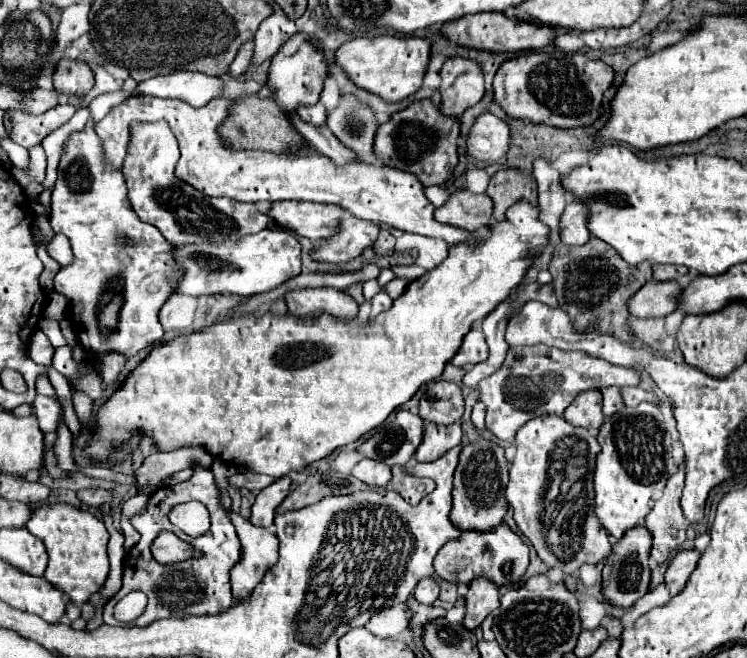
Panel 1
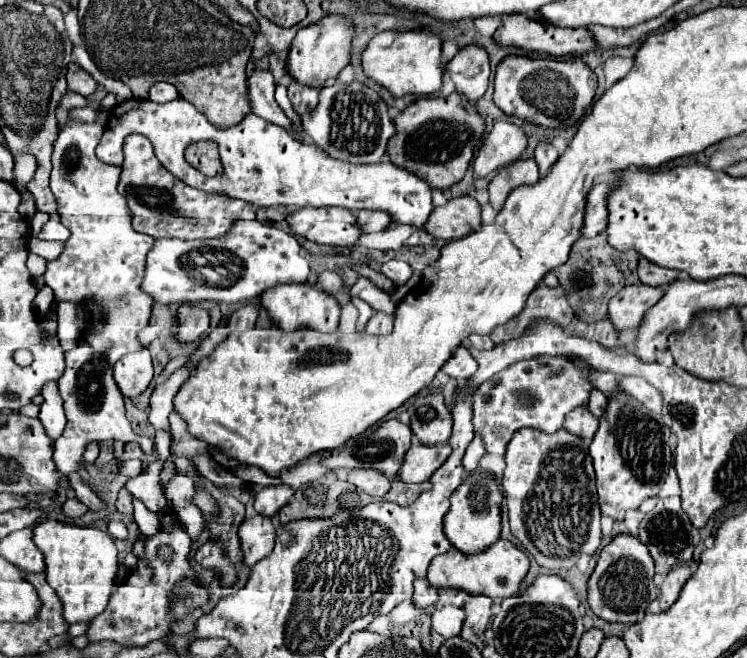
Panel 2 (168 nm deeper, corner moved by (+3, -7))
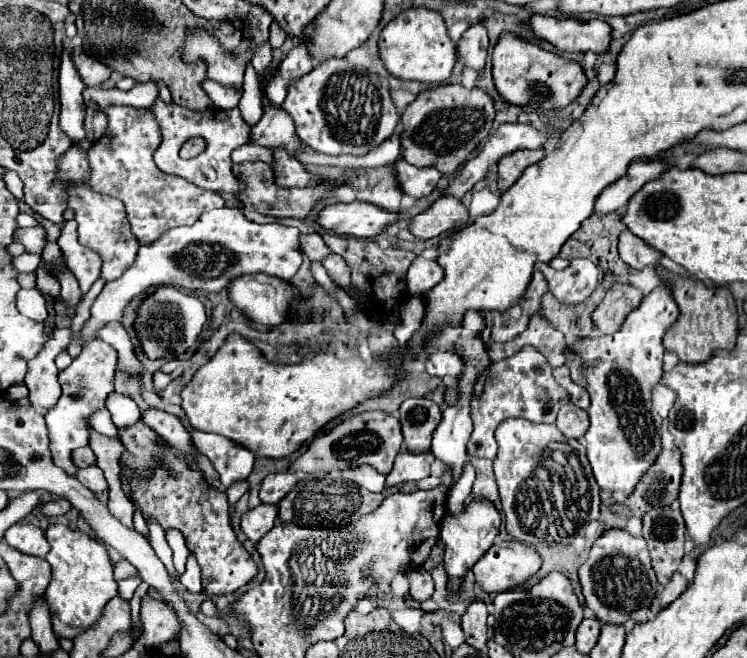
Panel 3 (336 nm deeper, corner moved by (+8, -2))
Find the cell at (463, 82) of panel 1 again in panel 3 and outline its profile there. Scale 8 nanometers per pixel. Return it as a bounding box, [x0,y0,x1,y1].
[456,23,488,73]

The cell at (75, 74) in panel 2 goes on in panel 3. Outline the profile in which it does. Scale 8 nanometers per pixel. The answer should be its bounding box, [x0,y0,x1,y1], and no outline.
[72,51,112,87]

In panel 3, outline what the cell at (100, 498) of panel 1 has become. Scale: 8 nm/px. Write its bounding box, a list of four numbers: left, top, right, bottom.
[42,499,70,515]

